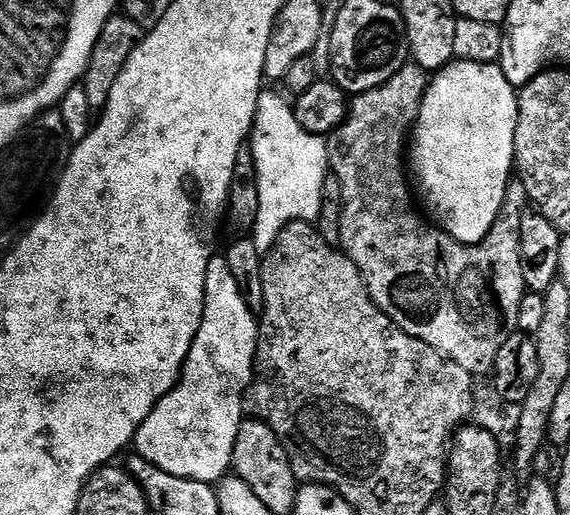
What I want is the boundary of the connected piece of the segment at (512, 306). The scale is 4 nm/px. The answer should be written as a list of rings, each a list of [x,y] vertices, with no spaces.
[[[413,61],[407,62],[400,71],[393,73],[393,77],[389,77],[389,81],[385,81],[385,85],[377,85],[377,89],[369,89],[365,93],[354,96],[350,100],[347,108],[345,121],[336,131],[332,131],[327,139],[327,162],[329,164],[329,171],[334,178],[338,179],[343,190],[343,212],[341,213],[341,237],[339,238],[339,243],[341,244],[343,254],[351,258],[353,265],[357,265],[357,269],[367,286],[367,292],[371,294],[372,301],[406,335],[409,337],[417,337],[417,341],[425,341],[425,345],[437,349],[445,358],[451,359],[457,365],[461,365],[461,369],[468,371],[472,377],[479,377],[479,375],[485,374],[486,371],[488,374],[494,368],[495,362],[497,361],[497,353],[501,353],[501,345],[505,345],[505,341],[509,341],[509,337],[519,331],[517,312],[521,310],[521,297],[527,291],[525,277],[521,277],[521,217],[529,210],[527,186],[523,184],[522,178],[512,178],[511,184],[507,187],[507,192],[505,193],[505,201],[501,205],[501,213],[497,217],[493,229],[489,229],[489,233],[479,243],[455,242],[446,231],[440,229],[438,226],[432,225],[422,214],[419,216],[411,208],[411,195],[407,192],[409,175],[405,170],[405,144],[408,142],[417,117],[419,116],[419,110],[427,92],[428,82],[428,72],[421,70]]]

